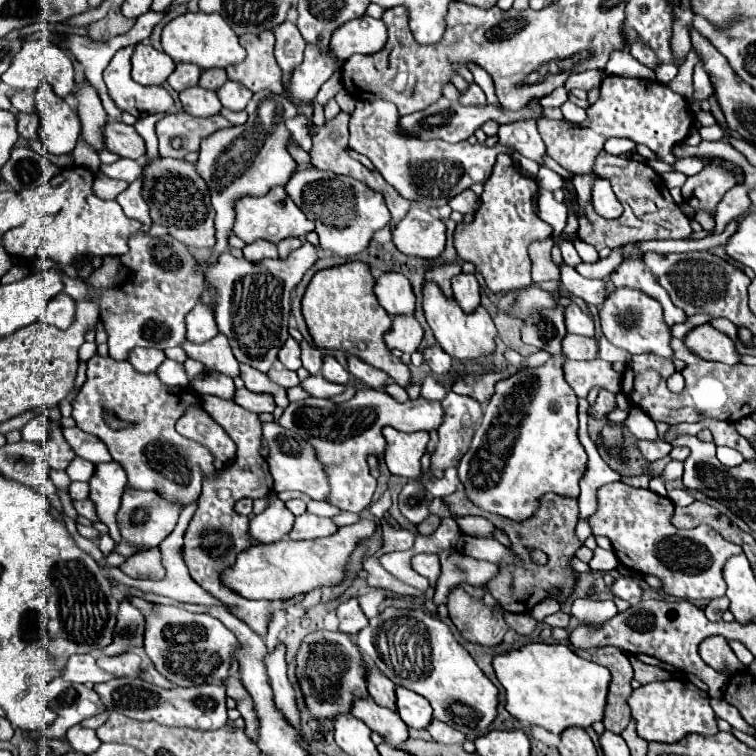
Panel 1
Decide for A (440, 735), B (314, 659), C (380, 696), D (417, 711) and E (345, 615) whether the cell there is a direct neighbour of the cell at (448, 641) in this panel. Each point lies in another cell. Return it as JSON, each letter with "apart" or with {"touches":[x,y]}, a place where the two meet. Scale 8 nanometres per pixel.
{"A":{"touches":[450,725]},"B":{"touches":[361,653]},"C":{"touches":[381,672]},"D":{"touches":[419,694]},"E":{"touches":[364,627]}}

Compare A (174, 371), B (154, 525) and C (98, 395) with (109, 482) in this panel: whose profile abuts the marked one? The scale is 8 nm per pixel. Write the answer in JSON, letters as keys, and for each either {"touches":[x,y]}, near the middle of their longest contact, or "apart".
{"A":"apart","B":{"touches":[117,512]},"C":{"touches":[122,469]}}

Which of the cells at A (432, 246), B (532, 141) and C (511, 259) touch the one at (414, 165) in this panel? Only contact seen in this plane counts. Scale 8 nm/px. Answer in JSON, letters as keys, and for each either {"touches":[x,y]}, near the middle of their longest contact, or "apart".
{"A":{"touches":[422,206]},"B":{"touches":[507,144]},"C":{"touches":[494,164]}}

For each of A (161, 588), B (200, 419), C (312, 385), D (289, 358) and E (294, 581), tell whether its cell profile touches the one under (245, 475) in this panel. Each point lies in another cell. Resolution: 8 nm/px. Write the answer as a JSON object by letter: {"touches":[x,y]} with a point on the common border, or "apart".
{"A":{"touches":[185,564]},"B":{"touches":[226,434]},"C":"apart","D":"apart","E":{"touches":[234,591]}}

